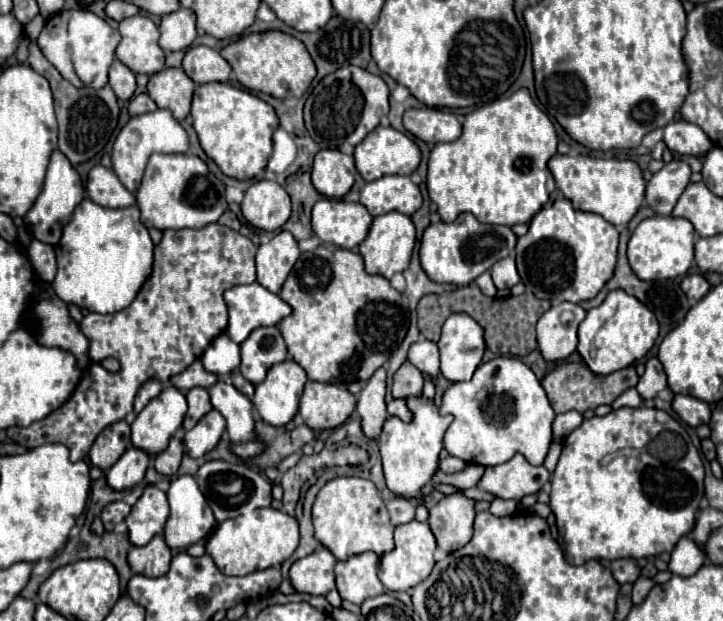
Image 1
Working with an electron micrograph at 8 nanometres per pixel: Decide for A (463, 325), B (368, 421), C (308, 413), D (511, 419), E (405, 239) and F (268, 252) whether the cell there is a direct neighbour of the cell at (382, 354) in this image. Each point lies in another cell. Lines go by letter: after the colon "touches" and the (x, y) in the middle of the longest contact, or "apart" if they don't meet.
A: apart
B: touches (375, 372)
C: touches (327, 382)
D: apart
E: touches (366, 270)
F: touches (289, 272)

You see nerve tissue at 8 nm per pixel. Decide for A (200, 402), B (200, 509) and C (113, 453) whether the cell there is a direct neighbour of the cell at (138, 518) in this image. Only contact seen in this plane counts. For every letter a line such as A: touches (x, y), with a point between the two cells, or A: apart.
A: apart
B: touches (169, 512)
C: apart

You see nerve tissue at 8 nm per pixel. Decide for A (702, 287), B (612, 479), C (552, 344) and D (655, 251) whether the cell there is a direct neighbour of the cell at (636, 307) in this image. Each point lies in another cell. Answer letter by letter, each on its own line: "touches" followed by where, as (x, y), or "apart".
A: apart
B: apart
C: touches (577, 329)
D: apart

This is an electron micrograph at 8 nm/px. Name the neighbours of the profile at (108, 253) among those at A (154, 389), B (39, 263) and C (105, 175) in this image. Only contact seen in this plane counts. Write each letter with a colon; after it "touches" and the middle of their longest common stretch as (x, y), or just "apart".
A: apart
B: touches (56, 264)
C: touches (108, 206)

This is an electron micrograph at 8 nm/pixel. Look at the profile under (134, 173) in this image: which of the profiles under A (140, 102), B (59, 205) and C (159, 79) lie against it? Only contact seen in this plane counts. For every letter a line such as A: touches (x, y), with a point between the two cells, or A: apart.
A: touches (144, 112)
B: apart
C: touches (170, 112)

